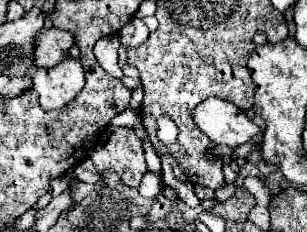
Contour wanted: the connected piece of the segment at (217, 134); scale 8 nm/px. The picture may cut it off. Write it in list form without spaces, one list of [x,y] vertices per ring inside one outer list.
[[[207,98],[195,108],[195,124],[219,146],[237,148],[259,134],[259,126],[253,124],[245,112],[235,104],[219,98]]]

